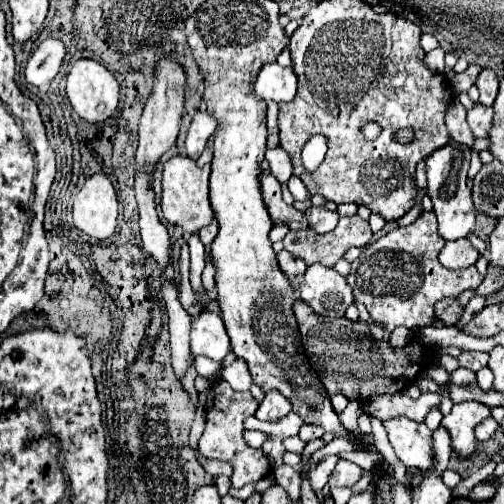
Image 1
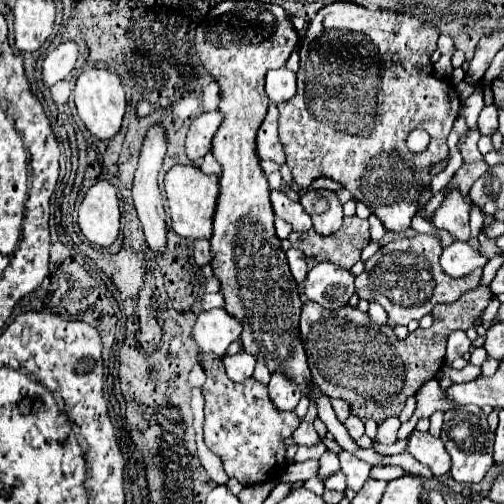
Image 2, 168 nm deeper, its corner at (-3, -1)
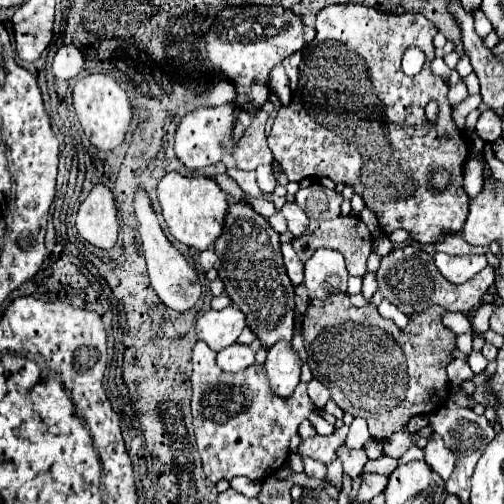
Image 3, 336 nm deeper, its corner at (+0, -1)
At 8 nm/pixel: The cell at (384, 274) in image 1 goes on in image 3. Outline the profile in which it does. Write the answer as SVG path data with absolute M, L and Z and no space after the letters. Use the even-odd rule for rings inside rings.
M407 244L405 248L395 248L391 254L381 258L381 266L375 272L379 292L385 300L395 304L403 314L421 312L427 308L427 304L439 304L449 312L475 312L481 306L481 296L495 280L495 268L487 266L477 276L473 276L465 284L451 284L445 280L445 276L435 268L435 260L431 254L421 250L415 244Z

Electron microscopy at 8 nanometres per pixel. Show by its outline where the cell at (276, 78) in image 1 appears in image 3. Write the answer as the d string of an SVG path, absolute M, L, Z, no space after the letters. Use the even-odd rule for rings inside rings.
M275 66L271 70L269 76L269 90L271 94L275 94L279 98L282 105L287 105L291 102L291 90L289 90L289 78L283 70L283 66Z

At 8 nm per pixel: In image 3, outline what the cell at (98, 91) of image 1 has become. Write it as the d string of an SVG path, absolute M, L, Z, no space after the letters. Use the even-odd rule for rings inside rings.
M95 72L95 74L79 78L79 82L73 88L73 106L75 106L83 132L87 134L89 142L95 148L113 150L123 142L129 122L131 122L131 104L129 104L127 94L111 76Z

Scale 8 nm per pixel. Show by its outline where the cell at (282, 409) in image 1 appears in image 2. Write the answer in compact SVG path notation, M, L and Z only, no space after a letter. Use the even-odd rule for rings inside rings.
M272 372L272 378L268 382L268 390L270 390L272 402L280 410L294 410L300 400L298 384L282 372Z

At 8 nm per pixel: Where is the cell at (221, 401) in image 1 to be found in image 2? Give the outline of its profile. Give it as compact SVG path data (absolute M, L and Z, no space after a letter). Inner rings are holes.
M198 352L198 364L206 372L206 382L202 384L206 416L204 444L222 460L226 474L244 486L274 480L286 466L284 438L294 434L300 426L300 418L294 410L278 410L268 398L268 388L256 378L248 378L240 384L232 382L216 354Z

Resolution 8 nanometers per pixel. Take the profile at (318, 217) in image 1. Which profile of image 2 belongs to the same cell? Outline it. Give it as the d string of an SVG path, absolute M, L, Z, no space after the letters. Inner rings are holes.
M306 190L300 204L320 234L334 234L342 226L342 204L336 192Z

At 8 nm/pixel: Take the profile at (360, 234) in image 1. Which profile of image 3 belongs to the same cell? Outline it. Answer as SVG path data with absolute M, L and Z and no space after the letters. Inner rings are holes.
M339 216L335 220L311 220L307 232L303 232L301 236L293 238L293 248L297 252L297 256L301 258L301 262L309 260L317 248L331 248L331 250L339 250L345 256L345 264L351 276L363 276L365 274L365 262L371 254L371 232L367 232L365 226L359 218L353 216Z

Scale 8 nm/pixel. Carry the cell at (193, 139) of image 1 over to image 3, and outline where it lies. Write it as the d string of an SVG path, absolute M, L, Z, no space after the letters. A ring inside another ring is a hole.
M225 104L219 108L197 108L189 112L175 134L175 154L189 168L199 170L205 166L217 164L223 154L233 148L233 104Z

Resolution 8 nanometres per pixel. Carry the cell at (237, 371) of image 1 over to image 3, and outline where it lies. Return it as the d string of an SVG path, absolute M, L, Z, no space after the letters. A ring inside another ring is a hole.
M231 344L217 354L217 366L225 372L239 372L253 364L255 350L243 344Z

